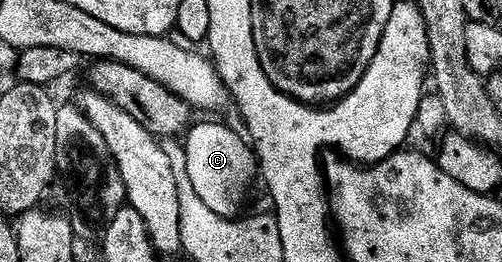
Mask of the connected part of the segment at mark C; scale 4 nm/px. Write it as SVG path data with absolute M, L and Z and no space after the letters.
M197 123L184 136L186 179L194 190L193 198L210 209L214 215L234 219L246 199L250 182L256 179L256 156L251 144L241 134L238 136L232 128L221 127L218 123Z

